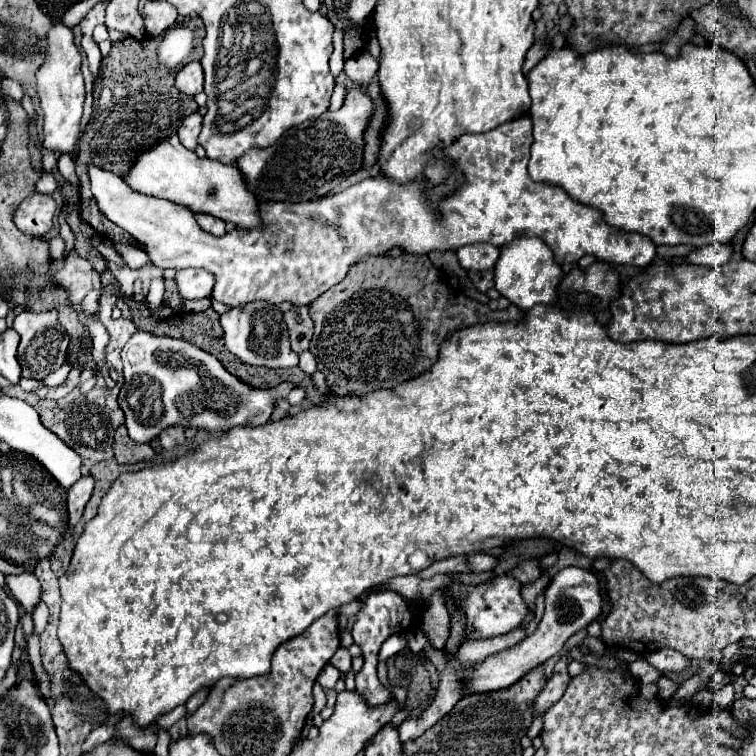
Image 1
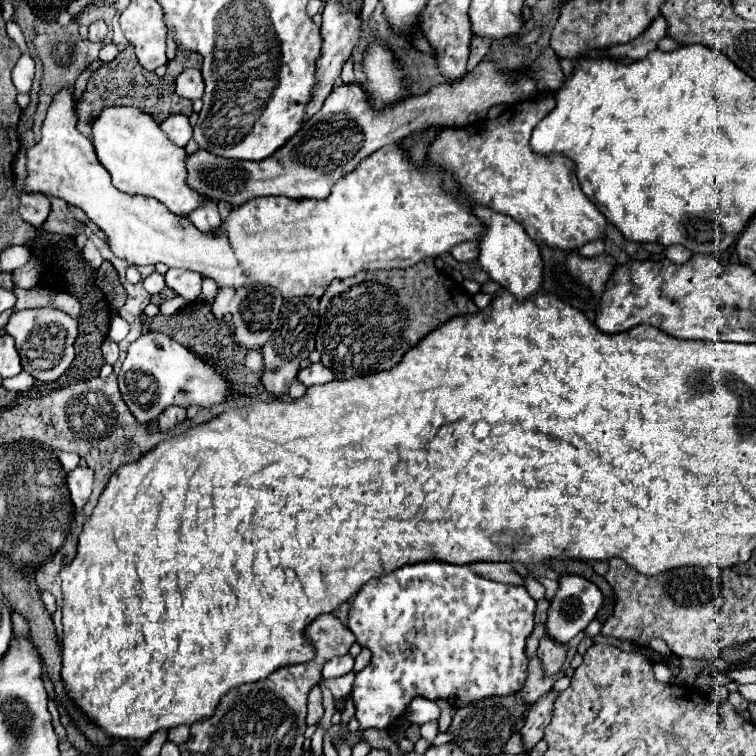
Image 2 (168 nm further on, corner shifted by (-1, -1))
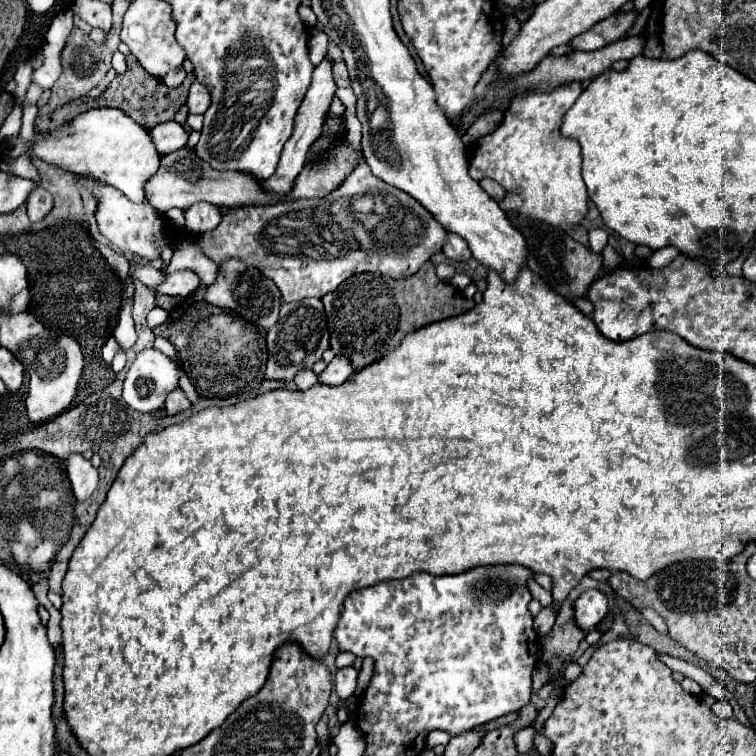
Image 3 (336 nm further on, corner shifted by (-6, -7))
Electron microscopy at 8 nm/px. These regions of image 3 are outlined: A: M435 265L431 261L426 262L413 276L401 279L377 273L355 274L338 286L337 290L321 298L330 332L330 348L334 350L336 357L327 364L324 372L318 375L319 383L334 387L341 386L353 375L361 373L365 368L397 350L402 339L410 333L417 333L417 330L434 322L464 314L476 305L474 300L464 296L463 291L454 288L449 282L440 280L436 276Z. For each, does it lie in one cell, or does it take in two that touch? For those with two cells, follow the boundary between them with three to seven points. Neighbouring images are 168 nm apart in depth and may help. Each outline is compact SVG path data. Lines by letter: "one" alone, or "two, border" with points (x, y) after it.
A: two, border (336, 356), (342, 355), (350, 363), (350, 373), (352, 375)

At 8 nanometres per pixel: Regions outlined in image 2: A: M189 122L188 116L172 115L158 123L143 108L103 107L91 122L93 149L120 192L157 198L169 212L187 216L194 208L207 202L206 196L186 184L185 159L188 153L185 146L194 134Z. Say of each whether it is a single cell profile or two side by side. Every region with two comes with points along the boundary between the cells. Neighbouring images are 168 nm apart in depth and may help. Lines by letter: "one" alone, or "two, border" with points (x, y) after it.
A: two, border (159, 123), (160, 129), (174, 143), (184, 147)

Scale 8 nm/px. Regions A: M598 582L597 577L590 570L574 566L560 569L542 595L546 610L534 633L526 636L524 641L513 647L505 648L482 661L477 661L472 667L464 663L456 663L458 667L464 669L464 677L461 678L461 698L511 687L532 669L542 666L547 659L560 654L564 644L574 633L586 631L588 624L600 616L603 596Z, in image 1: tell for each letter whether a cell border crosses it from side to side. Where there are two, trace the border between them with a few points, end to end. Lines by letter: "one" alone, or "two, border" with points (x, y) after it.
A: one

